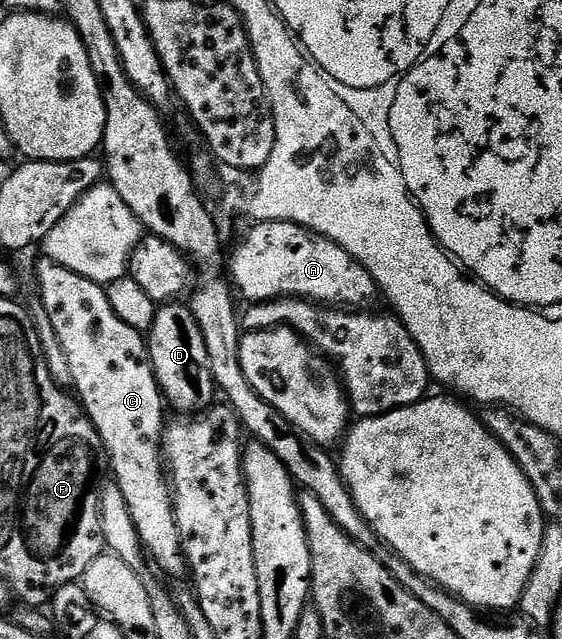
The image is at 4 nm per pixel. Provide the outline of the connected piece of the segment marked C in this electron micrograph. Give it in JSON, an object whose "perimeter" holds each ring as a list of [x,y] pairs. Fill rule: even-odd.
{"perimeter":[[[47,260],[37,264],[36,282],[40,285],[40,302],[44,305],[43,317],[50,320],[62,344],[62,352],[66,352],[75,397],[98,432],[103,453],[108,453],[108,462],[116,473],[113,474],[114,480],[118,488],[122,488],[122,496],[126,496],[126,508],[130,508],[130,520],[134,520],[134,528],[138,528],[141,547],[151,561],[152,558],[156,561],[156,566],[162,573],[169,574],[172,578],[185,577],[188,574],[188,564],[184,561],[184,550],[180,547],[176,511],[166,481],[166,470],[162,465],[161,438],[166,425],[166,403],[156,382],[156,374],[152,371],[145,335],[130,328],[130,324],[122,324],[122,320],[114,316],[108,291],[99,282],[86,280],[62,268],[57,262]]]}

